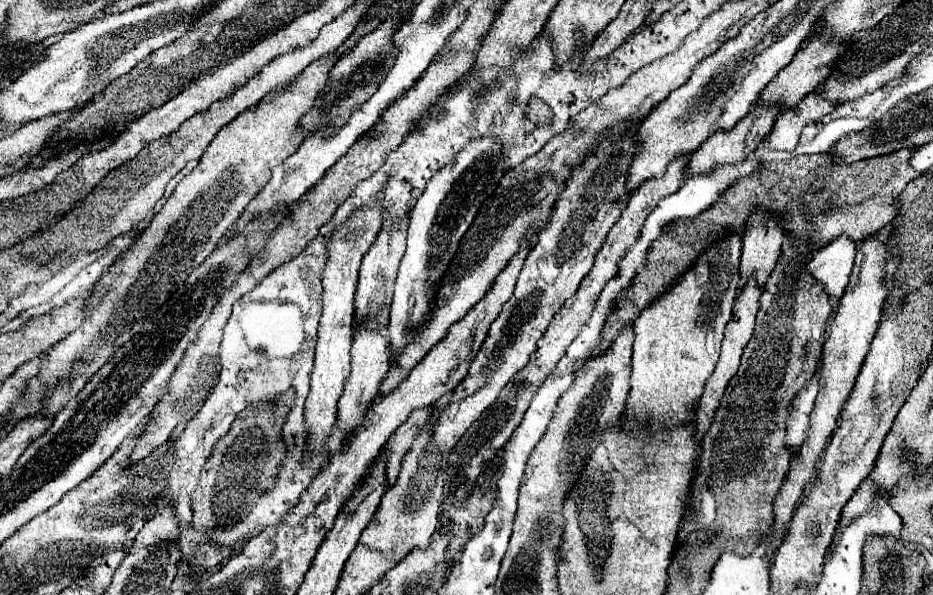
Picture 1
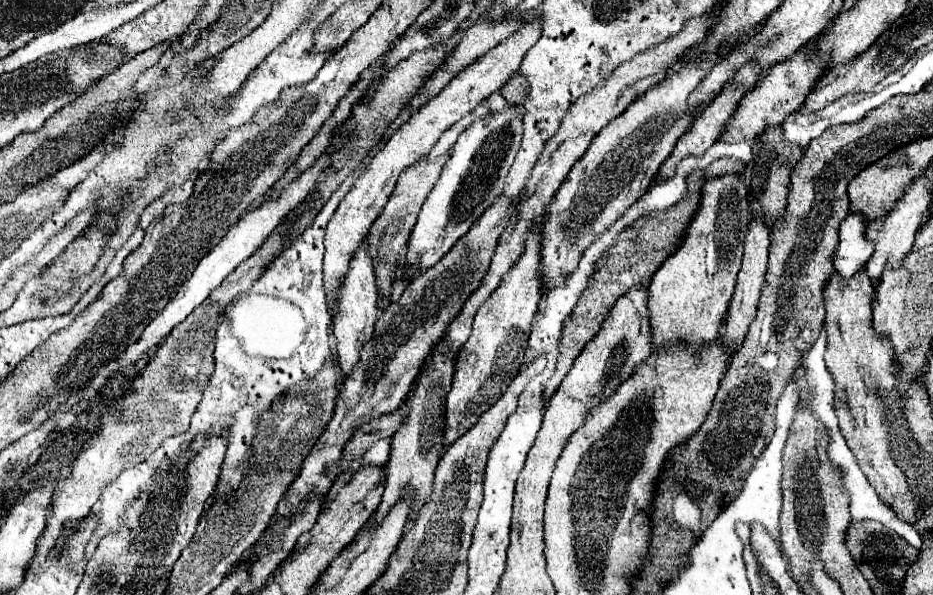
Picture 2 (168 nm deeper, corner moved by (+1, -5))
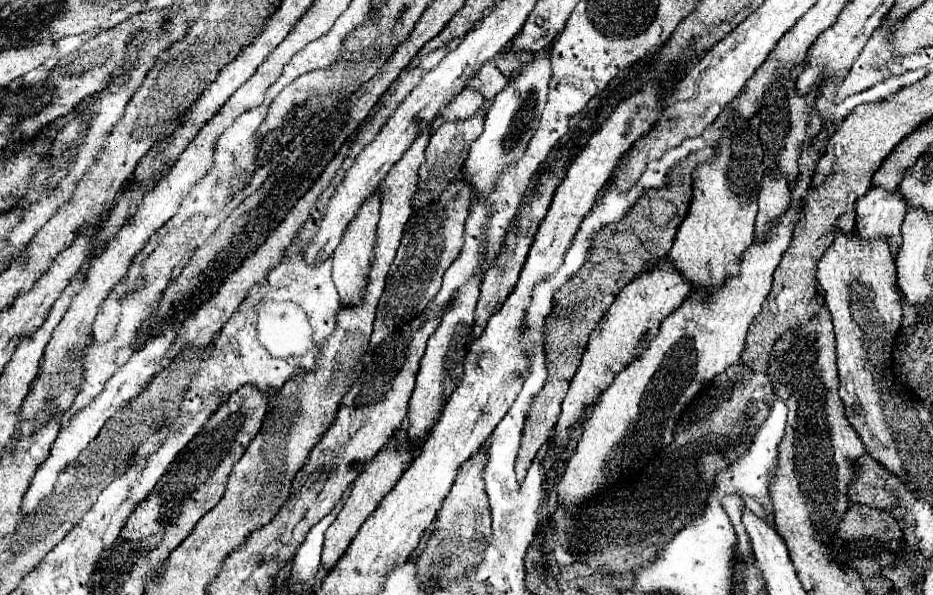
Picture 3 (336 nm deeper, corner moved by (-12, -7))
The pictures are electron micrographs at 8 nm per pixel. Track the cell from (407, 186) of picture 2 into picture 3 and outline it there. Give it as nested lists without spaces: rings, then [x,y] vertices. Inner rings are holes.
[[[479,109],[473,117],[469,119],[457,119],[457,121],[443,121],[439,125],[439,129],[431,135],[431,141],[427,145],[425,157],[427,161],[423,163],[423,167],[419,169],[419,191],[413,199],[413,211],[419,211],[421,207],[427,205],[427,201],[435,201],[439,197],[439,193],[443,193],[443,189],[449,185],[451,179],[457,177],[457,173],[461,171],[469,147],[471,143],[483,133],[483,121],[485,121],[485,109]]]

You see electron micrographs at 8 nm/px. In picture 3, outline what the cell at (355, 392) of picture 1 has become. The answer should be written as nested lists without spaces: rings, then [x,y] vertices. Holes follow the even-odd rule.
[[[379,191],[371,193],[363,201],[363,205],[355,213],[355,217],[349,221],[349,225],[347,225],[343,237],[341,237],[339,247],[331,255],[333,281],[335,281],[337,291],[339,291],[345,305],[355,305],[359,301],[359,291],[367,283],[367,273],[369,273],[369,267],[371,267],[371,261],[373,261],[373,245],[375,245],[377,221],[379,221]]]

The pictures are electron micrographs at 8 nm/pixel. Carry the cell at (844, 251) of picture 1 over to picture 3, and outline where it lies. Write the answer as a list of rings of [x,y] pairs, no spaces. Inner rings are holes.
[[[871,187],[863,197],[857,201],[857,231],[863,237],[887,237],[887,239],[901,239],[901,223],[905,219],[909,205],[899,189],[885,191],[883,187]]]

